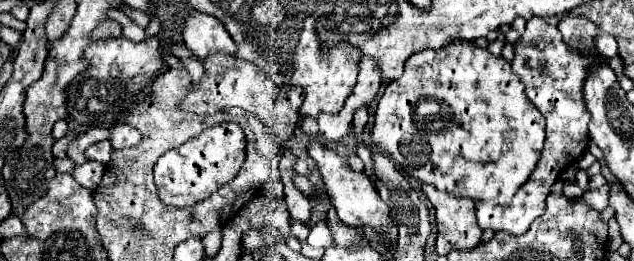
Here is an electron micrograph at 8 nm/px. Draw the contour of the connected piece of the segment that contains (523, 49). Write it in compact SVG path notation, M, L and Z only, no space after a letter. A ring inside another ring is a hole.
M559 16L549 18L531 18L527 20L525 32L519 36L515 44L515 54L511 60L513 72L521 78L525 86L527 98L537 106L537 110L547 120L547 138L545 148L541 154L541 160L529 178L527 184L523 184L517 194L513 196L511 204L505 206L496 205L491 201L477 202L477 222L483 230L493 228L495 232L507 230L513 234L523 234L529 230L531 222L539 218L545 212L545 198L551 192L551 186L557 182L559 174L567 170L571 164L575 164L577 158L581 158L589 144L589 110L585 106L583 98L583 84L589 76L591 68L599 64L603 58L599 54L579 54L567 48L567 44L561 38L561 32L557 30Z

